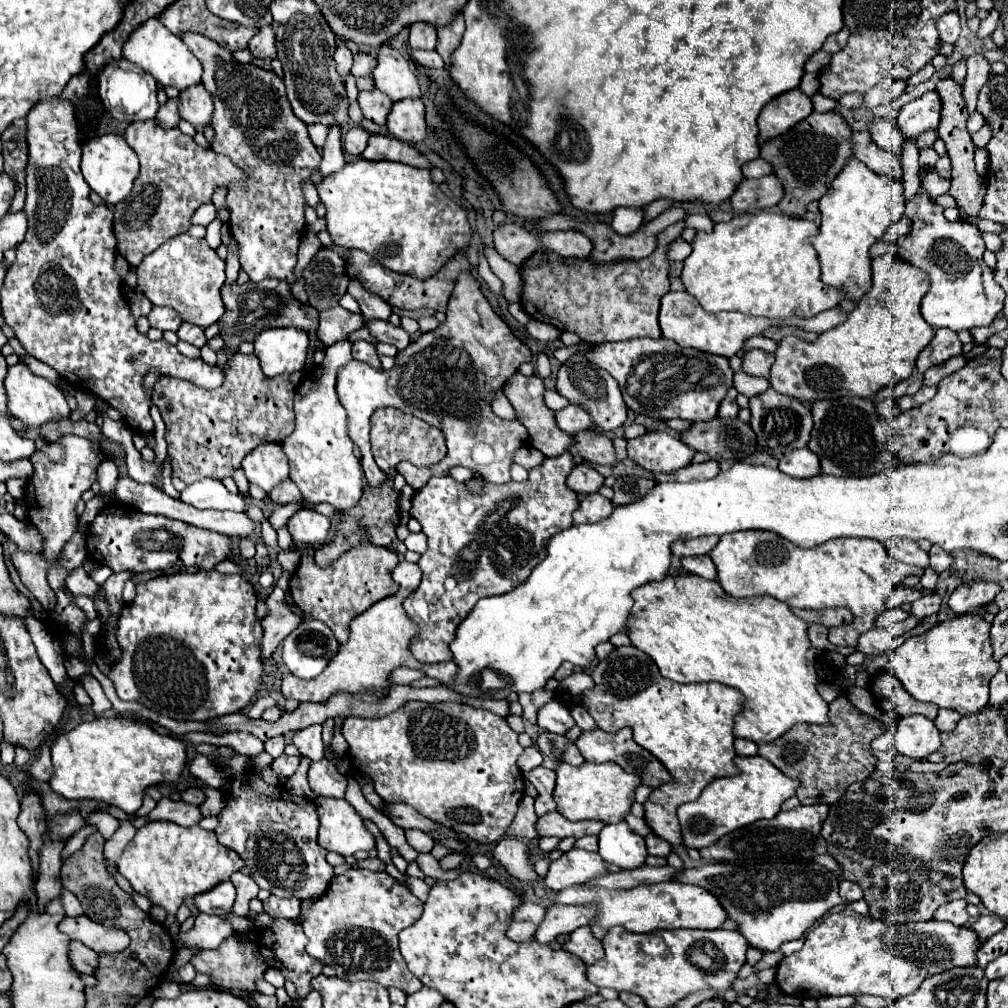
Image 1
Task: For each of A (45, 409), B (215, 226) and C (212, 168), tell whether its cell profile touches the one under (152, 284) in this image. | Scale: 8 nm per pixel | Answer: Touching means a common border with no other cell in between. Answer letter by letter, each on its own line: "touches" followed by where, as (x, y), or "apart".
A: apart
B: touches (208, 244)
C: touches (159, 246)

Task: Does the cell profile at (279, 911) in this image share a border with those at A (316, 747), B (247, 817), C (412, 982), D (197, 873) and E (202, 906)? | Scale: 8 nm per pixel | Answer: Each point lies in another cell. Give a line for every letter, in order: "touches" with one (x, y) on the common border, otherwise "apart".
A: apart
B: touches (286, 897)
C: touches (300, 910)
D: apart
E: apart

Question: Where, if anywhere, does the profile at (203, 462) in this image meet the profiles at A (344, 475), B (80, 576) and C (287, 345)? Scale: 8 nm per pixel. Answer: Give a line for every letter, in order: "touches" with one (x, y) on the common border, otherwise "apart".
A: touches (294, 415)
B: apart
C: touches (263, 372)

